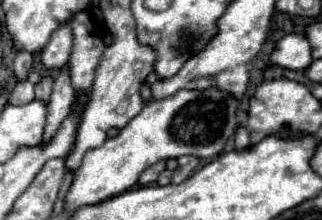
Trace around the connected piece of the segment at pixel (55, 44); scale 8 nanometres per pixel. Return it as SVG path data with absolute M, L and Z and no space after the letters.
M64 24L52 34L52 40L40 54L40 62L42 62L44 70L48 70L48 72L60 70L68 62L70 48L72 48L72 28L70 28L70 24Z

